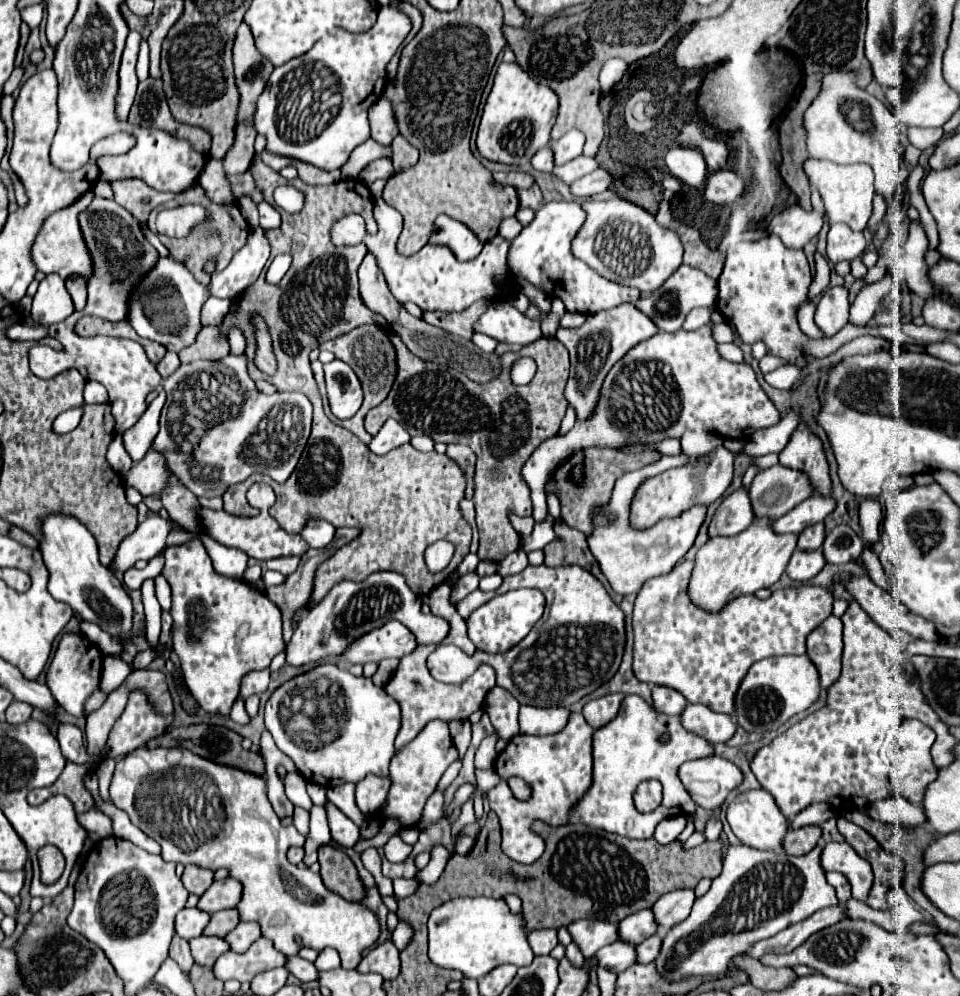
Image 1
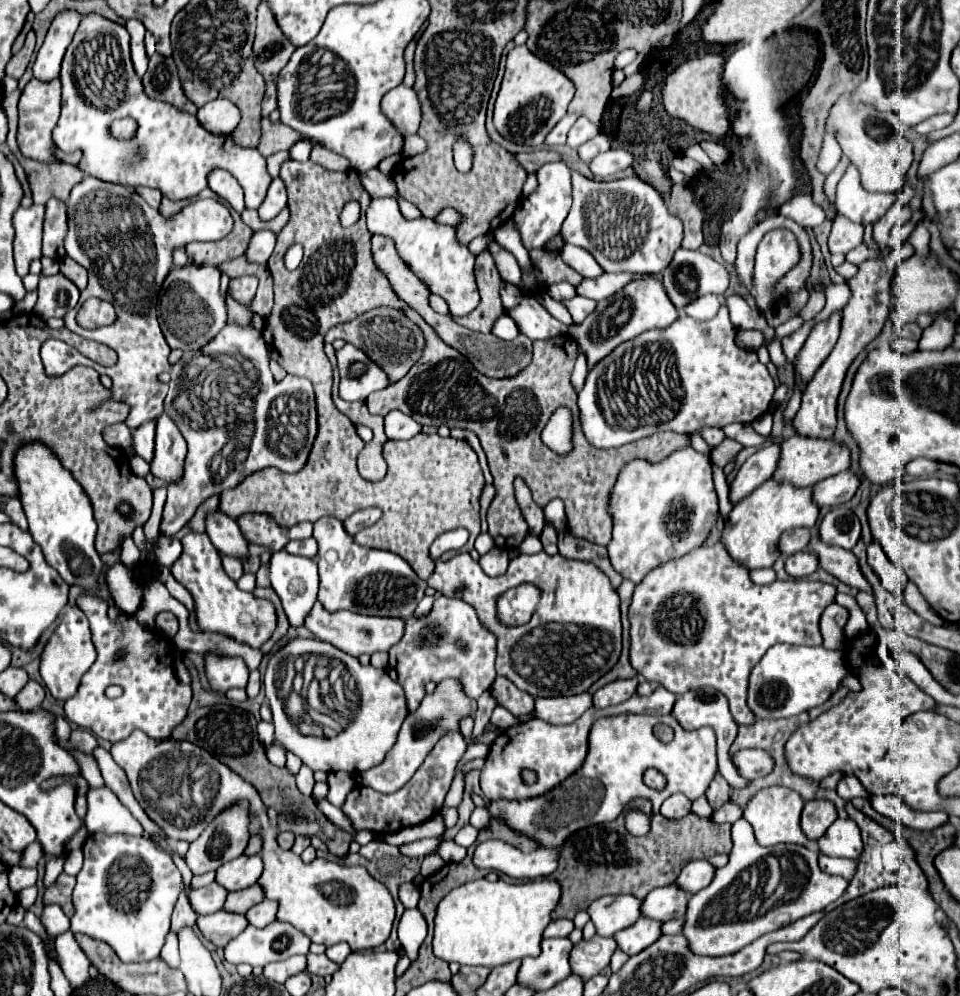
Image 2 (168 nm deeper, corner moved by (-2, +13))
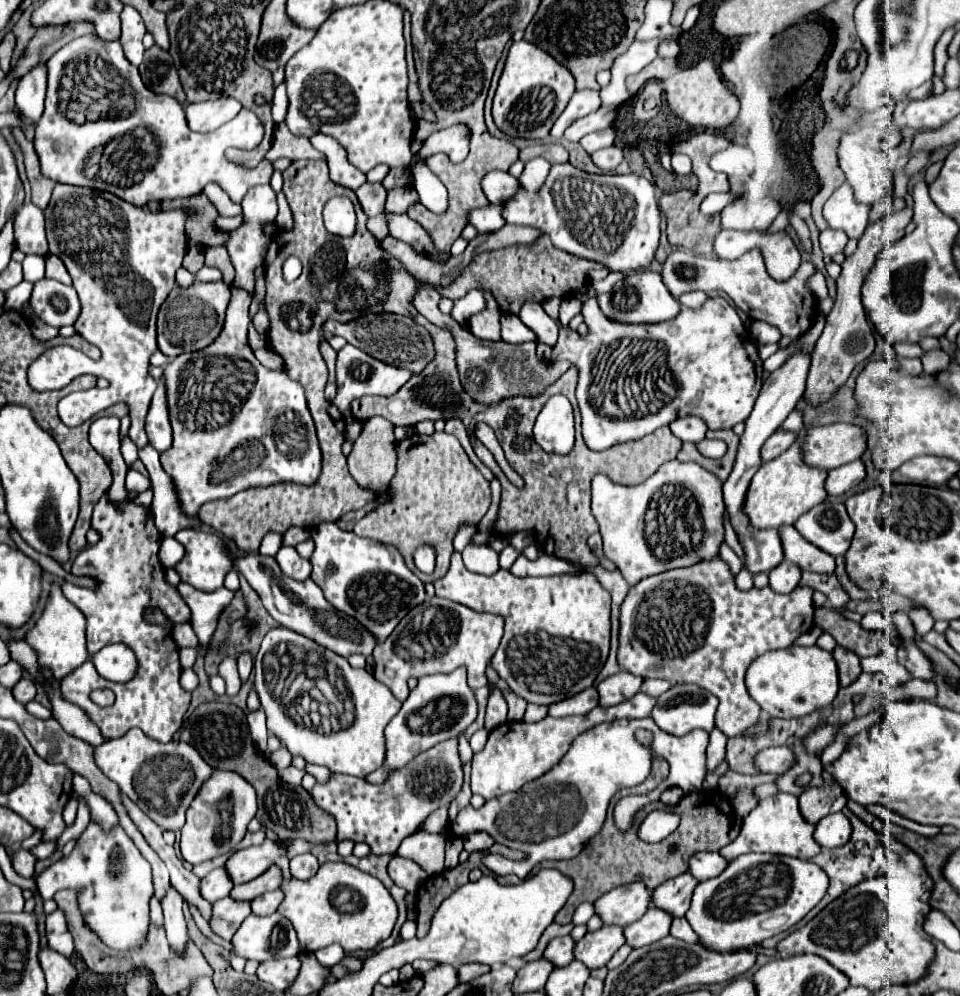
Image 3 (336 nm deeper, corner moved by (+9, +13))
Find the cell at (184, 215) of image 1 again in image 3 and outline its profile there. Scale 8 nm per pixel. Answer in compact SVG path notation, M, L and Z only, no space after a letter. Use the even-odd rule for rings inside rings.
M95 35L79 37L71 43L67 43L63 49L59 49L47 61L47 74L45 113L43 113L41 121L37 123L33 147L39 157L41 173L47 179L53 179L55 183L69 183L69 185L81 185L81 187L91 187L91 189L99 189L99 191L109 191L109 193L125 199L127 203L133 203L135 207L145 207L149 201L193 197L193 195L201 193L207 183L217 183L223 191L227 191L227 195L235 203L241 203L241 199L245 197L249 187L265 185L265 183L269 183L269 179L273 175L271 161L261 161L255 169L245 169L245 167L229 163L223 155L227 147L253 149L261 143L263 125L253 111L241 109L235 119L231 119L223 127L215 129L213 133L193 133L187 127L183 105L173 97L157 95L157 93L149 91L143 85L137 67L133 67L125 59L119 41L103 41Z

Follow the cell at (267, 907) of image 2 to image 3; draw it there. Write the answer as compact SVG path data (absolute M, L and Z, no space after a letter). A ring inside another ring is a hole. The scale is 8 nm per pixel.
M269 891L265 895L259 895L257 899L251 901L251 909L255 915L271 915L277 911L277 907L283 901L283 891Z

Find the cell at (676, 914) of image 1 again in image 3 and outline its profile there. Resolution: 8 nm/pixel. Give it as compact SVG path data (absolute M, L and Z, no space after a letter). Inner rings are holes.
M701 851L689 861L689 873L699 881L705 881L721 875L721 871L725 871L725 863L729 863L729 859L721 857L719 851Z

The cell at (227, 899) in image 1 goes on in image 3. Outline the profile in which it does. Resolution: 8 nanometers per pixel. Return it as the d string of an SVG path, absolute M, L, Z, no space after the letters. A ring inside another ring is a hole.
M265 839L265 843L261 843L261 845L237 851L227 861L229 877L233 879L235 885L259 877L275 863L275 859L279 859L281 855L285 855L289 851L289 845L291 845L291 841L287 841L287 839L281 839L281 841Z

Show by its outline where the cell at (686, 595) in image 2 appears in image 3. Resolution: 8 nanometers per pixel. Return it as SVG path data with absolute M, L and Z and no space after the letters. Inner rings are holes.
M717 557L701 561L691 567L671 569L653 577L645 577L621 605L621 633L619 633L619 665L621 669L639 677L667 679L673 685L695 683L719 699L715 725L727 737L739 737L747 727L757 723L761 707L749 697L745 687L747 667L759 655L775 649L787 649L793 641L813 627L813 589L797 587L791 595L773 593L769 587L739 591L731 577L729 565Z

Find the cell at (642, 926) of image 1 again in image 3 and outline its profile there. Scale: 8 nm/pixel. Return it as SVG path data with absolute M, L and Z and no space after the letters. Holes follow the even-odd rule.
M679 875L677 879L669 879L653 891L653 905L669 911L671 915L683 917L689 909L693 887L697 887L697 879L693 875Z

